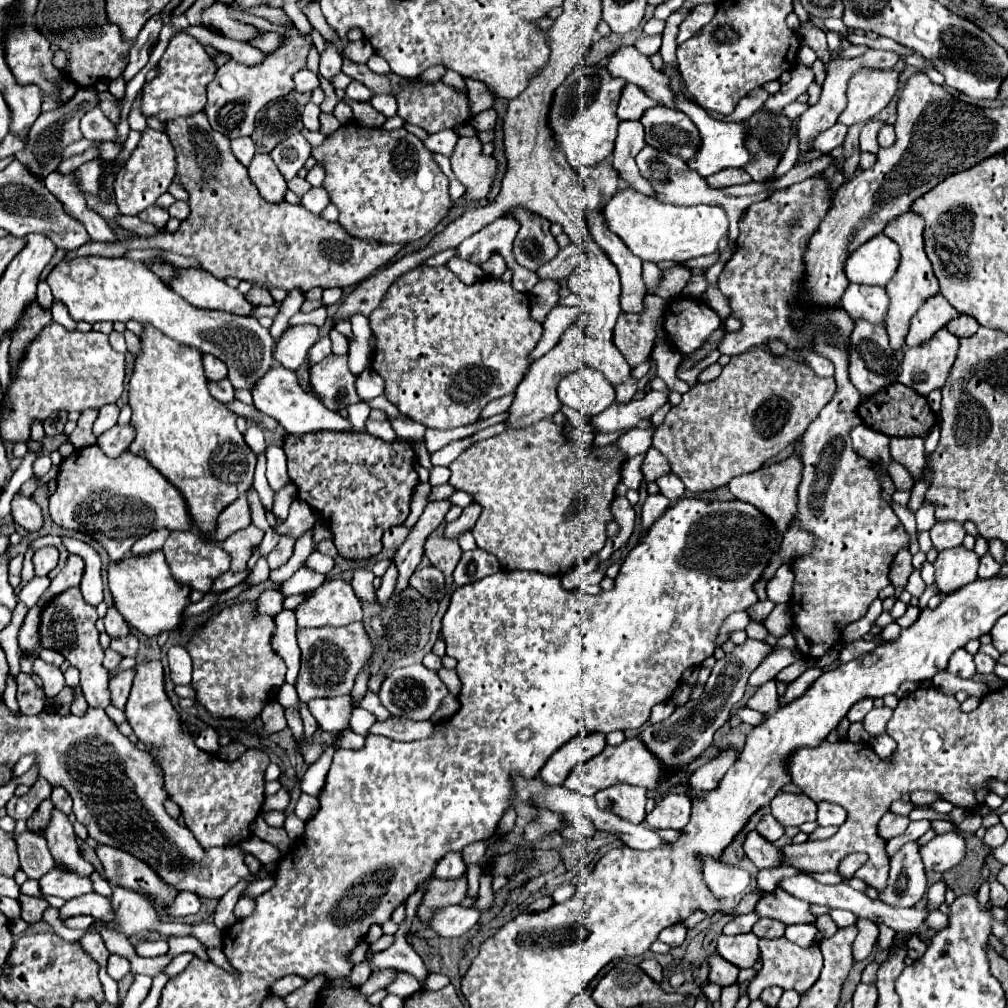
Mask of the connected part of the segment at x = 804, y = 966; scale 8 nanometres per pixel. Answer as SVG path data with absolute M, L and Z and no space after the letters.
M822 931L816 933L816 939L812 945L808 947L800 947L792 941L788 941L786 937L780 939L760 939L760 953L762 953L762 969L758 971L758 975L752 979L750 987L748 987L748 995L750 999L758 999L758 995L762 993L762 989L778 985L782 989L794 989L798 993L804 993L806 989L810 989L814 985L814 981L820 975L822 969L822 955L820 955L820 941L822 941Z

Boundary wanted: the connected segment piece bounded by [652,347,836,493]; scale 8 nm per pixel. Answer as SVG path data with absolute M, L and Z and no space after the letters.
M750 349L734 355L722 373L708 383L696 383L682 403L672 407L666 421L654 431L654 447L670 461L672 471L682 479L688 491L704 493L728 485L730 479L760 469L766 461L776 457L784 447L798 441L808 425L818 417L822 407L836 391L834 377L818 377L814 371L796 359L776 357L764 349Z

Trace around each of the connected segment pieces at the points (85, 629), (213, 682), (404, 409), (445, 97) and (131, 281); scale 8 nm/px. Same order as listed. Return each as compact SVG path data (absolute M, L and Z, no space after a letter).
M70 587L56 595L40 613L40 647L50 647L64 655L64 659L80 671L80 687L90 707L106 709L110 705L110 671L102 665L102 647L98 643L96 607L82 599L80 587Z
M248 601L214 615L186 645L194 663L192 685L198 693L196 699L212 717L252 721L272 699L270 689L286 683L286 665L268 647L270 637L272 617L254 615L254 603Z
M420 265L412 271L408 271L406 275L402 275L396 283L392 283L388 295L382 299L382 303L378 305L378 309L372 311L370 315L370 329L376 337L376 347L374 347L374 357L372 357L372 369L384 379L386 387L384 387L384 395L388 397L390 403L394 403L400 413L408 415L410 419L432 427L432 429L454 429L454 427L462 427L462 425L470 425L474 421L478 421L480 411L494 399L500 399L504 395L514 393L516 385L520 383L520 379L524 379L528 367L530 367L530 353L536 349L536 343L542 337L542 323L534 321L530 315L530 297L522 291L516 291L510 283L500 281L500 279L492 279L486 277L482 281L476 281L472 285L462 283L448 267L428 267L428 265Z
M344 59L342 65L342 73L346 73L348 77L364 83L372 93L390 93L396 97L398 101L398 115L410 123L410 125L418 125L428 133L438 133L442 129L448 127L456 127L460 123L470 123L470 101L466 93L460 93L458 89L446 85L444 81L436 81L436 83L422 83L422 81L410 81L410 79L400 79L394 73L386 73L386 75L378 75L374 71L370 71L366 65L362 63L352 63Z
M76 257L72 261L62 259L48 273L46 279L48 279L48 285L52 287L54 299L60 299L66 303L72 319L88 321L88 323L94 323L94 321L112 321L112 323L122 321L122 323L126 323L128 319L136 319L138 323L152 323L156 329L160 329L170 339L184 343L184 345L198 347L200 351L216 355L220 361L224 361L228 367L228 379L234 385L234 389L252 391L252 387L272 367L274 341L272 341L268 329L264 329L256 319L244 319L240 315L226 313L226 311L208 311L208 309L192 307L190 303L180 299L180 295L170 291L162 283L162 279L150 271L150 267L146 263L130 261L124 257L112 257L112 259L110 257Z

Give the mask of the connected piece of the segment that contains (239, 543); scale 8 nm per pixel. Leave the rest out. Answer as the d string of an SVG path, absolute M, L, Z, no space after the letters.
M248 525L236 533L232 533L226 541L222 541L220 545L224 547L224 551L230 551L232 555L232 567L230 571L244 571L246 569L246 561L252 555L252 547L258 545L262 541L264 533L260 529L256 529L254 525Z

